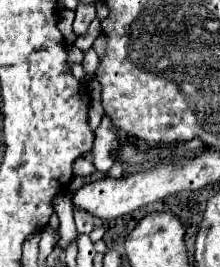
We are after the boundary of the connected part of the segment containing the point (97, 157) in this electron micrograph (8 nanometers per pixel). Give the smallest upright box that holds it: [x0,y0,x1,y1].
[90,117,120,171]

